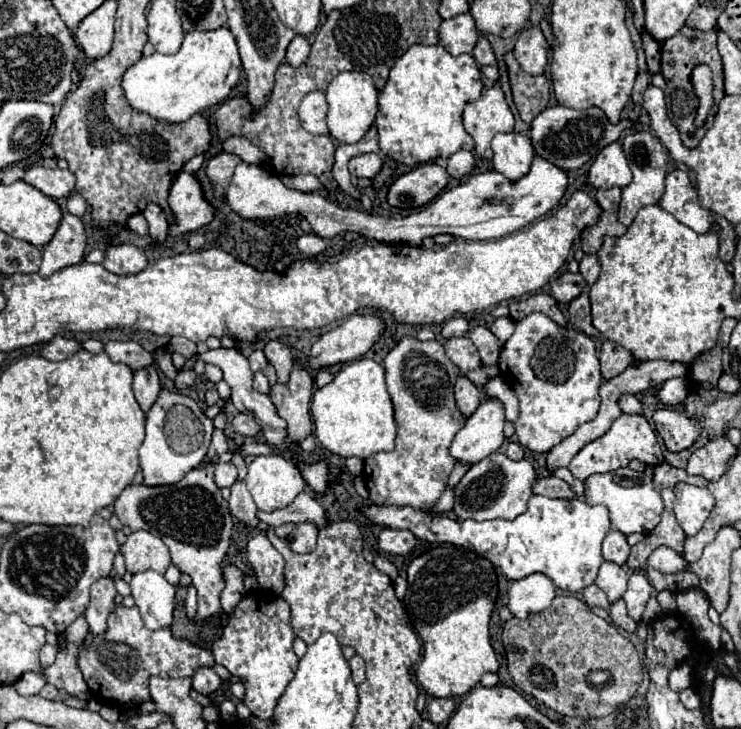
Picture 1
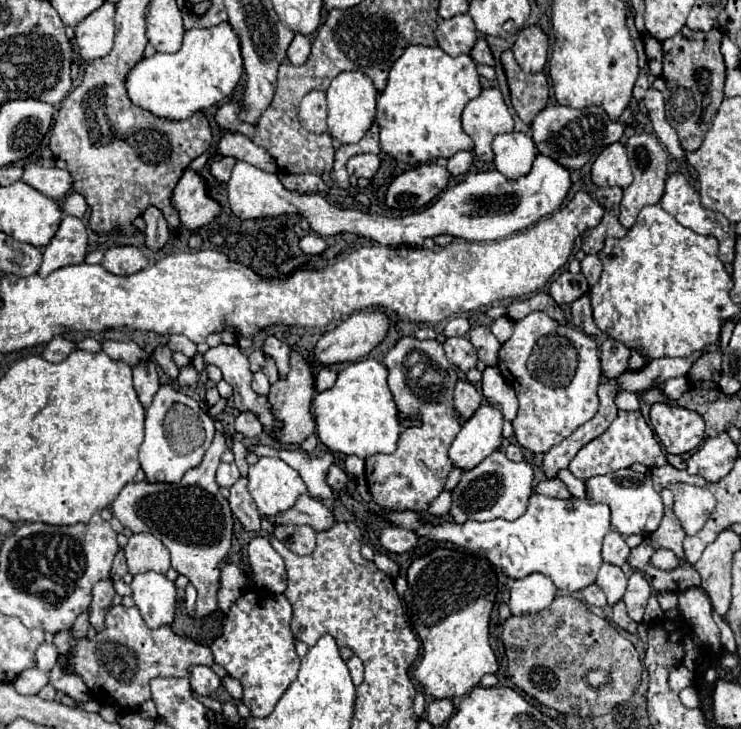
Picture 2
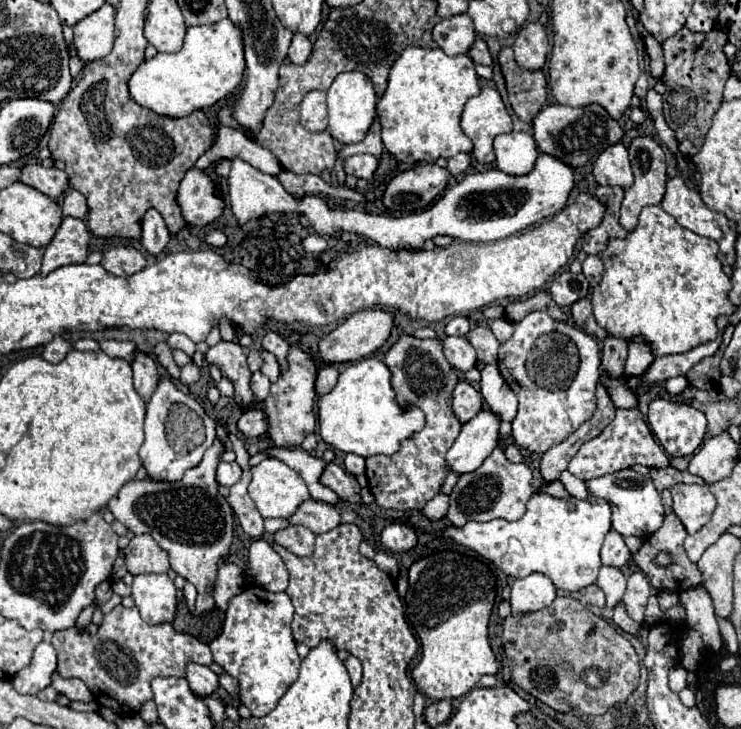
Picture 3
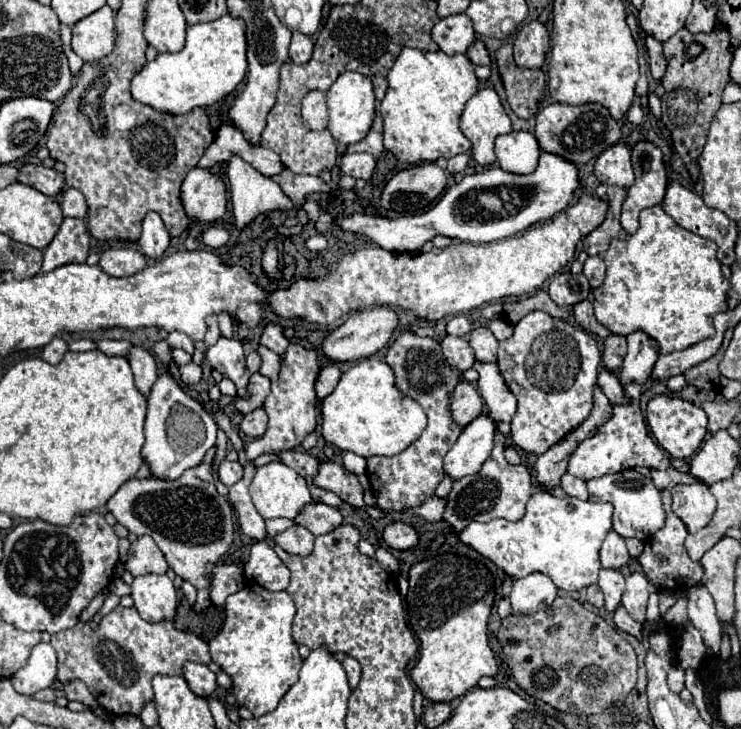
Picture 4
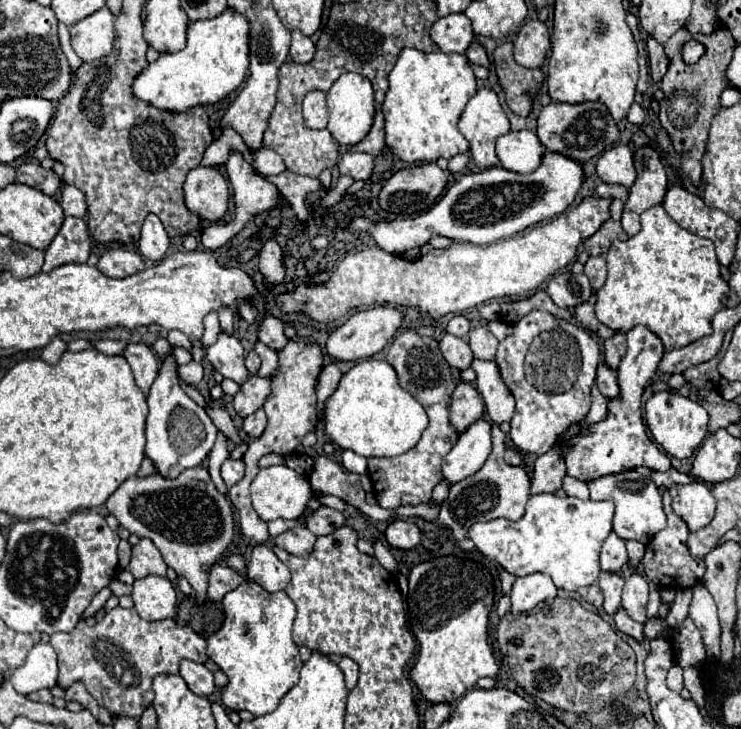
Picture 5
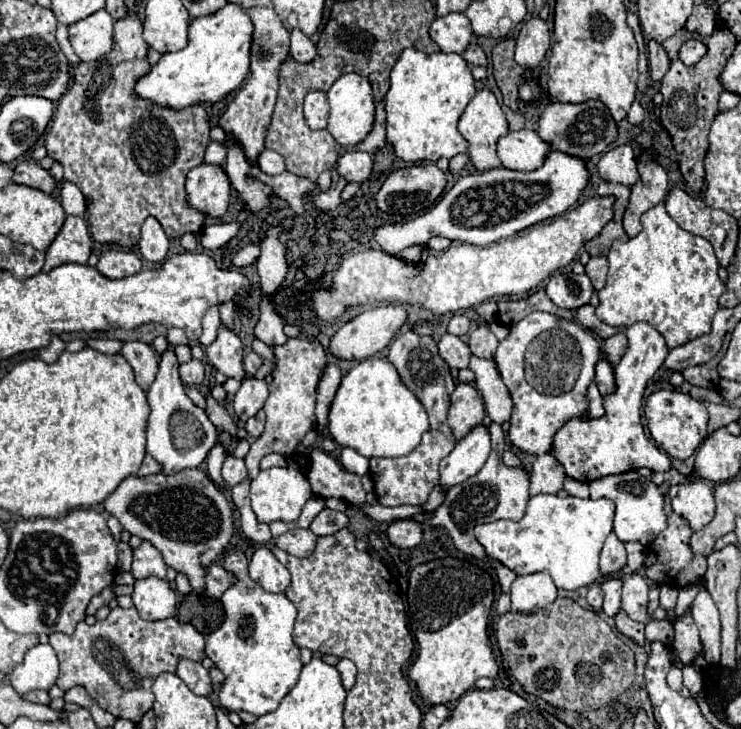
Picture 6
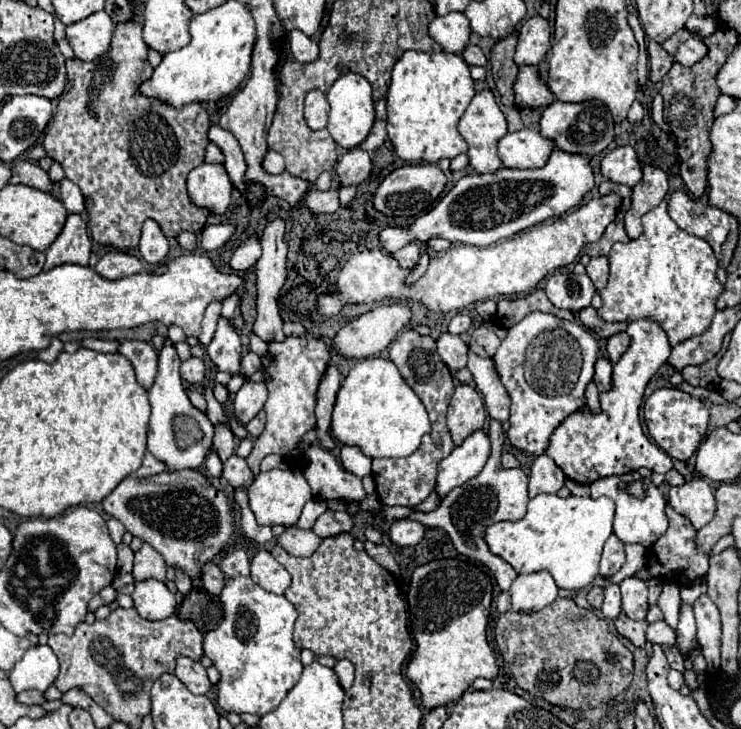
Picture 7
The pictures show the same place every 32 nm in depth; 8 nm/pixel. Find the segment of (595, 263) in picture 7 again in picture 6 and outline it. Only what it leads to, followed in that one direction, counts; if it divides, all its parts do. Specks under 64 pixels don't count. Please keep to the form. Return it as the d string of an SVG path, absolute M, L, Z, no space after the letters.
M594 256L590 258L590 262L586 264L586 274L594 286L594 290L604 288L606 284L606 274L608 274L608 262L604 256Z

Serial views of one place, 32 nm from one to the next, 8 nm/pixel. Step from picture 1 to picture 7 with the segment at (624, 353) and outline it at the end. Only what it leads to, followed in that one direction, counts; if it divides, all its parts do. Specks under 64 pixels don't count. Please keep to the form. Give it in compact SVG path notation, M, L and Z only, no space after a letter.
M618 332L618 334L614 334L614 336L608 338L606 352L608 352L608 360L612 364L616 364L620 360L620 356L628 350L628 342L630 340L628 340L628 334L626 332Z

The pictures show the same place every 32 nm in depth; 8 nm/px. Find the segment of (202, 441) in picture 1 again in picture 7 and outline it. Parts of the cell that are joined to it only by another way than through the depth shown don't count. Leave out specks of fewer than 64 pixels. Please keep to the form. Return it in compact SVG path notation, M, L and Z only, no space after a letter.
M166 338L166 346L160 350L160 366L158 376L148 390L152 416L148 424L148 452L154 454L160 462L166 464L168 472L176 472L182 468L198 468L208 450L212 448L214 426L206 418L204 412L192 406L190 398L184 392L182 378L180 378L180 358L174 350L174 344Z

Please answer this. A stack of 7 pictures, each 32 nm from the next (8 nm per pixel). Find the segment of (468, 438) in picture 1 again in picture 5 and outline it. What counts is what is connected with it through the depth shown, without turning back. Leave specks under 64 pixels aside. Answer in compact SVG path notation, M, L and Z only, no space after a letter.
M486 418L476 420L468 426L464 434L460 434L454 448L444 456L442 472L444 478L454 484L464 480L466 476L476 474L486 462L492 450L492 422Z

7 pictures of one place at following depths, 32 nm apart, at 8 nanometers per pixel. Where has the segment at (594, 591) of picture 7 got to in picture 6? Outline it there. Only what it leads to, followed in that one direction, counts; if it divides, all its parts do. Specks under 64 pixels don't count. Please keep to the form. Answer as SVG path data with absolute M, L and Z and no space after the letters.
M592 584L592 586L588 588L586 600L588 600L588 604L590 604L594 610L602 610L602 588L600 588L598 584Z

